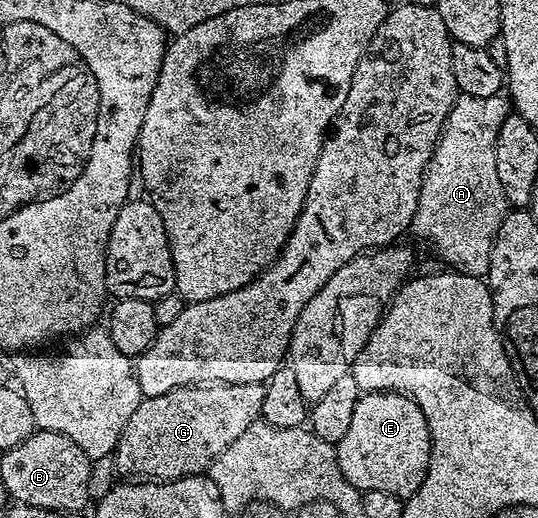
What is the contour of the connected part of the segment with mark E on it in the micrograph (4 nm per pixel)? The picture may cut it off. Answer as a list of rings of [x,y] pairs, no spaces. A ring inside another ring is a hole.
[[[365,392],[358,397],[347,436],[336,443],[335,465],[362,492],[389,492],[408,500],[419,492],[429,471],[433,441],[429,424],[413,398],[396,392]]]

